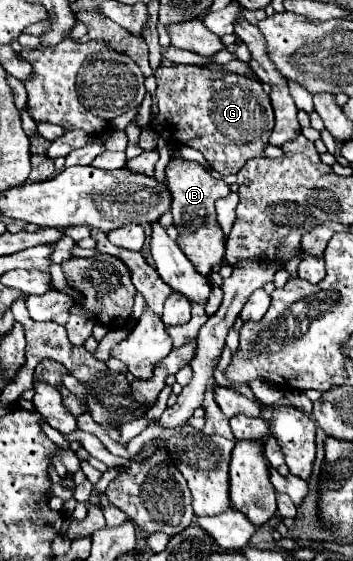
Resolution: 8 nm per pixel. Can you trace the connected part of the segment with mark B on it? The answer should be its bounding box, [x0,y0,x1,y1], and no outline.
[165,154,229,276]

